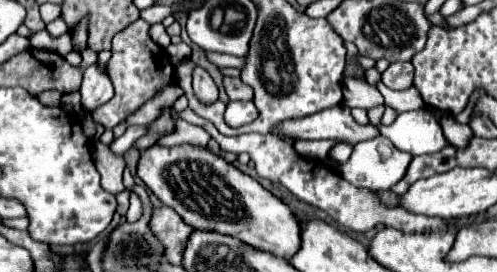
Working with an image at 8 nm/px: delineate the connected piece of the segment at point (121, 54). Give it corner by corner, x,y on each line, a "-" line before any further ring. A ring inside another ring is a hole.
138,18
112,38
112,58
102,68
114,84
114,98
92,112
92,118
100,122
104,128
114,128
116,124
124,122
130,114
140,110
164,88
176,84
176,72
174,66
170,64
168,52
150,38
148,30
150,24

